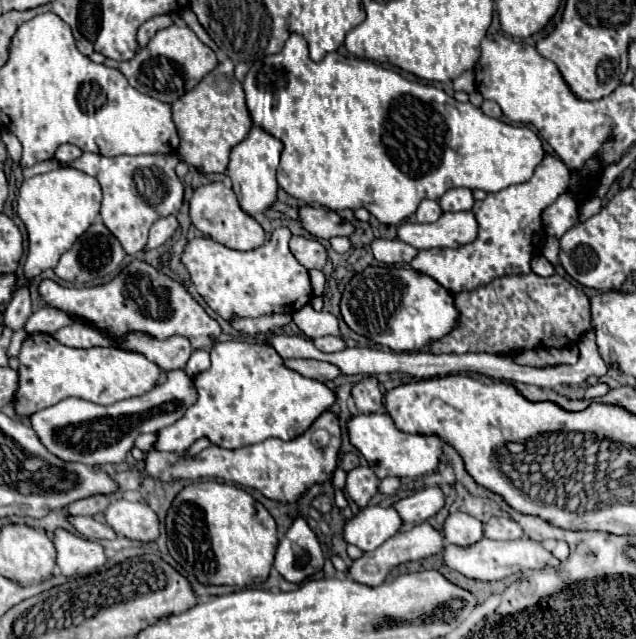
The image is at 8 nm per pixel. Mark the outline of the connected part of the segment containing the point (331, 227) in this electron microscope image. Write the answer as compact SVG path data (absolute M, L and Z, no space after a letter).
M302 205L298 207L298 221L302 229L306 229L310 235L318 239L332 239L336 235L352 235L354 227L352 223L342 221L342 217L328 209L328 207L312 207L312 205Z

